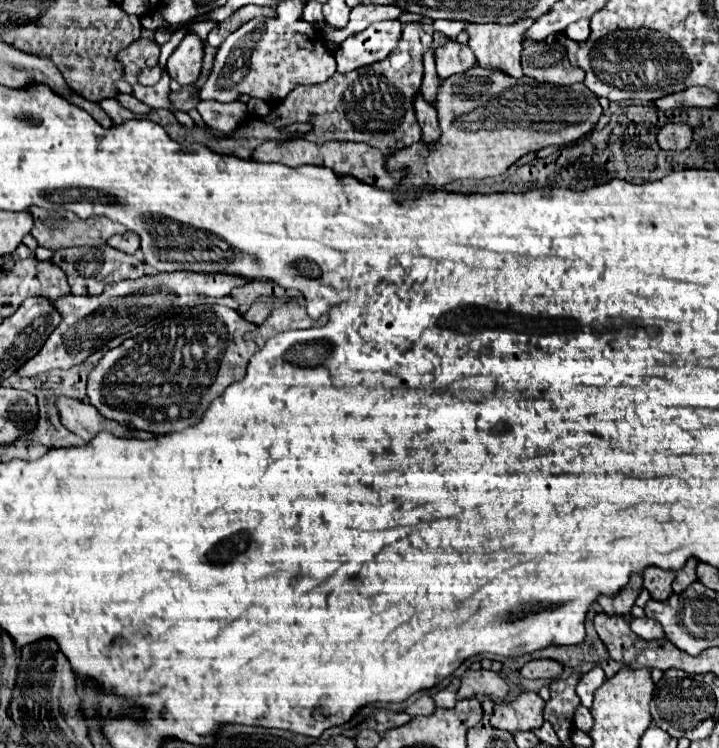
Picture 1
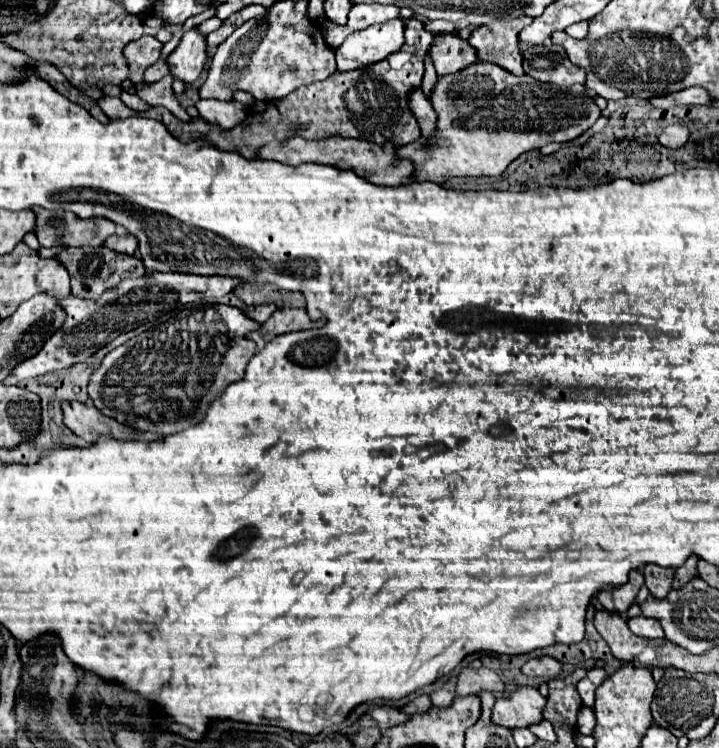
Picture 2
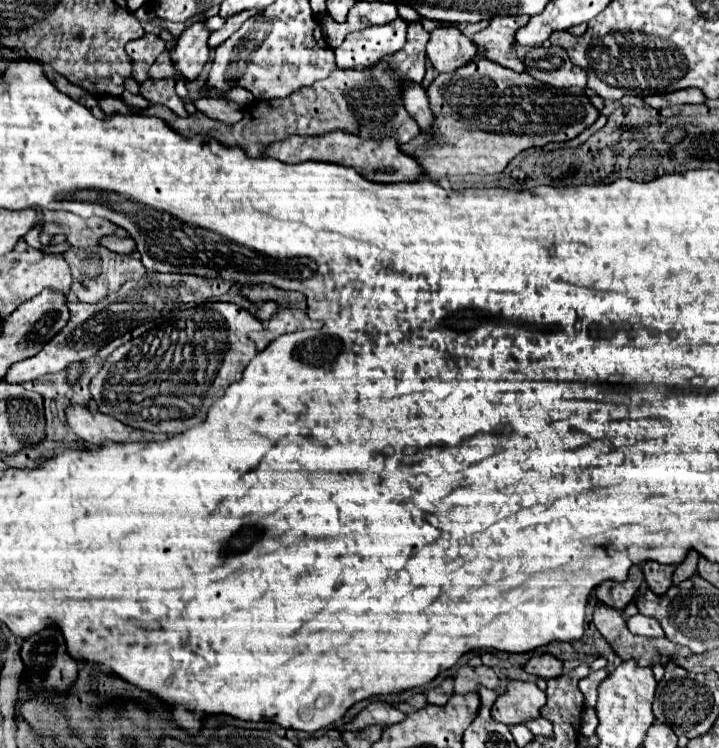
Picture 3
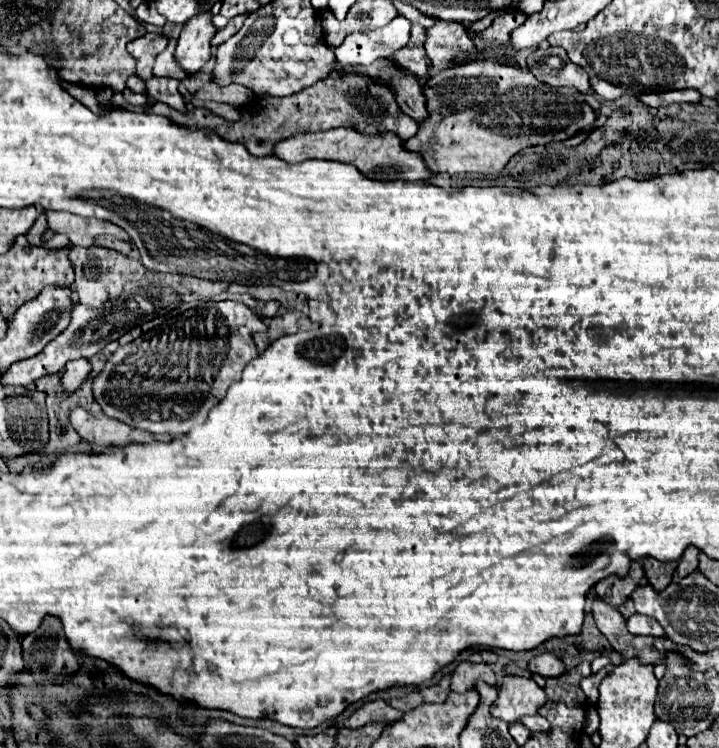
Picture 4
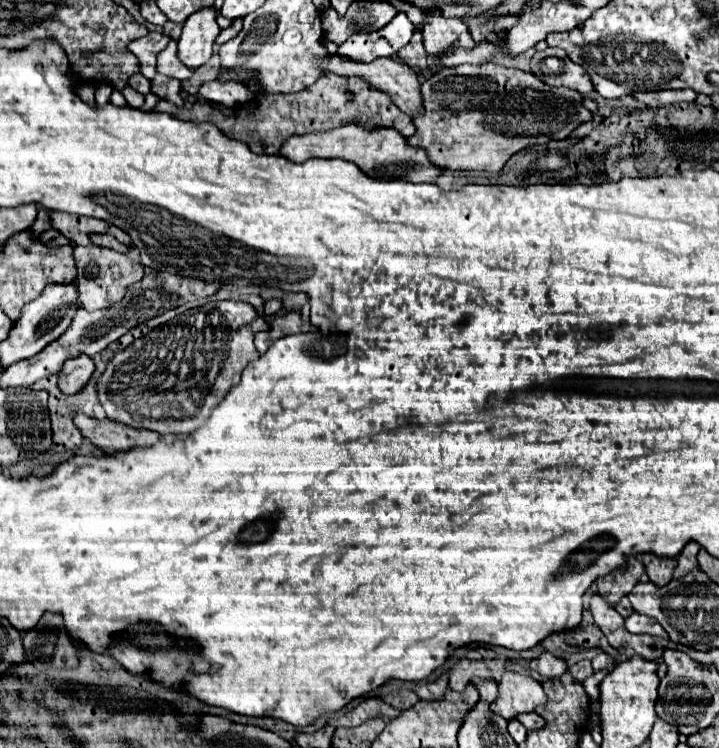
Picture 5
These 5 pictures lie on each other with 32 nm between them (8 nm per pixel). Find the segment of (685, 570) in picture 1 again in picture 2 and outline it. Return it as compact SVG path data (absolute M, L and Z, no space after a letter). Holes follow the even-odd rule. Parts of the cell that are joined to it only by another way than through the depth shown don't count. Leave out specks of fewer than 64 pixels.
M692 554L680 568L676 568L676 574L674 574L674 584L672 588L680 588L682 584L690 582L694 576L696 576L696 562L698 562L698 556Z

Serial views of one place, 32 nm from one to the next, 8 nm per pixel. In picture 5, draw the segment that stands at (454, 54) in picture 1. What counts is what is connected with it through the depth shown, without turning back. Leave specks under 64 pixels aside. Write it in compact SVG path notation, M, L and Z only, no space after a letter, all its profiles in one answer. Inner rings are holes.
M430 8L424 12L424 24L422 24L422 36L424 36L424 48L434 58L436 54L452 48L452 46L464 46L472 48L474 40L460 18L446 18L440 14L440 8Z

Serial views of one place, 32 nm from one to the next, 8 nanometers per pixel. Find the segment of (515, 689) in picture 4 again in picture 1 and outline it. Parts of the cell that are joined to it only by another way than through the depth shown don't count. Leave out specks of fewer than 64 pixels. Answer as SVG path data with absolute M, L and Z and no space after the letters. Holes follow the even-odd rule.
M524 690L510 702L508 700L496 702L490 722L492 722L492 726L504 728L508 732L532 730L544 722L544 718L542 718L544 704L546 702L540 698L538 692Z

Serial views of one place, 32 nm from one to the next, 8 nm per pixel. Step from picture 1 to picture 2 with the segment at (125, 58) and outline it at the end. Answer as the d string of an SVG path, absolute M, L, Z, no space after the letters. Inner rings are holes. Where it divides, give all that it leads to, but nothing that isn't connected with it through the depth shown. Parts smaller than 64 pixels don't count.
M142 36L142 38L132 40L132 42L126 44L124 56L126 56L128 66L130 66L130 76L128 78L134 84L140 84L142 76L144 76L144 70L160 58L162 46L164 44L154 36Z

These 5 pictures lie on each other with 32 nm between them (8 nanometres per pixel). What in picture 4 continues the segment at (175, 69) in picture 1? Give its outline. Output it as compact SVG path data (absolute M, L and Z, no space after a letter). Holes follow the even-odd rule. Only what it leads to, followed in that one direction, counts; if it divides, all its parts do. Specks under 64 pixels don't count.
M200 12L200 16L194 16L184 24L176 46L176 60L188 74L198 72L210 60L210 42L216 32L218 28L212 24L212 12Z

